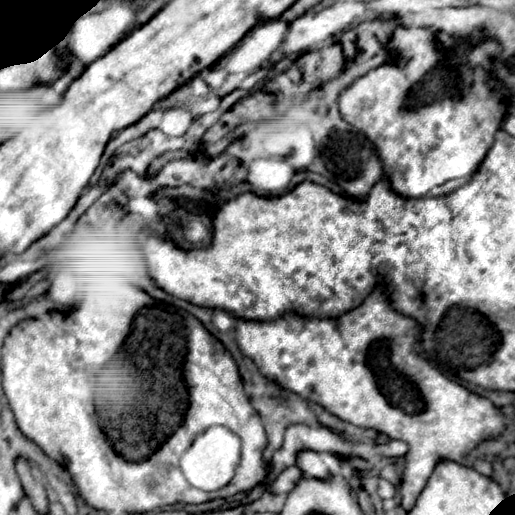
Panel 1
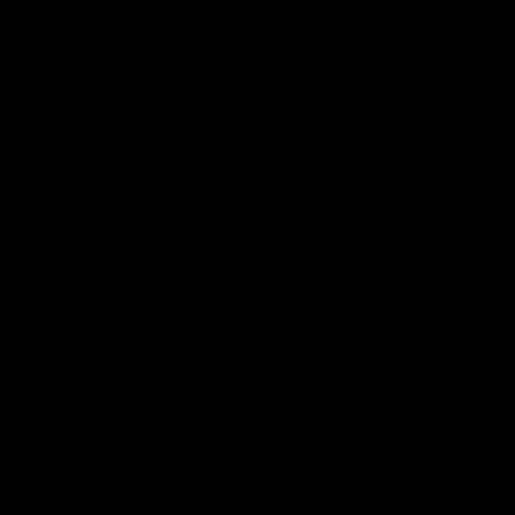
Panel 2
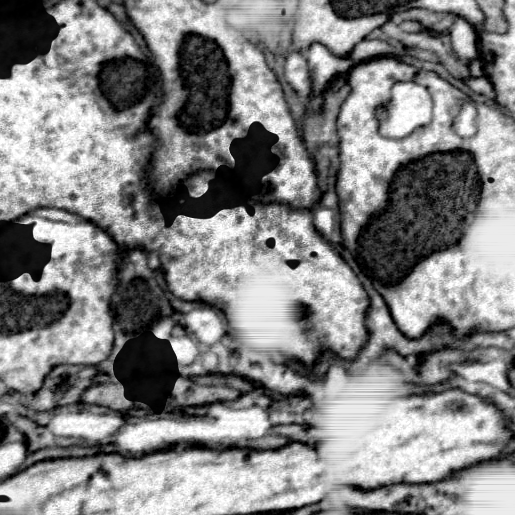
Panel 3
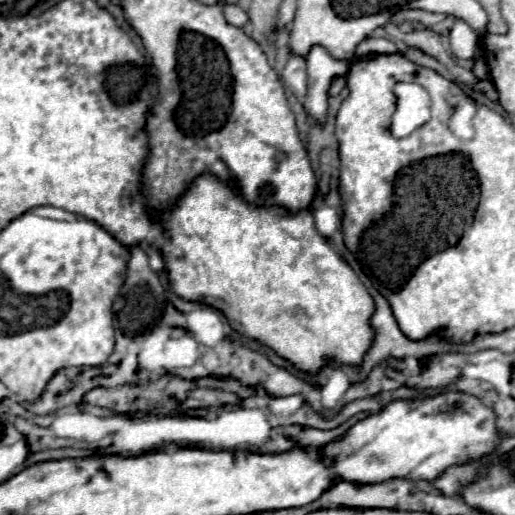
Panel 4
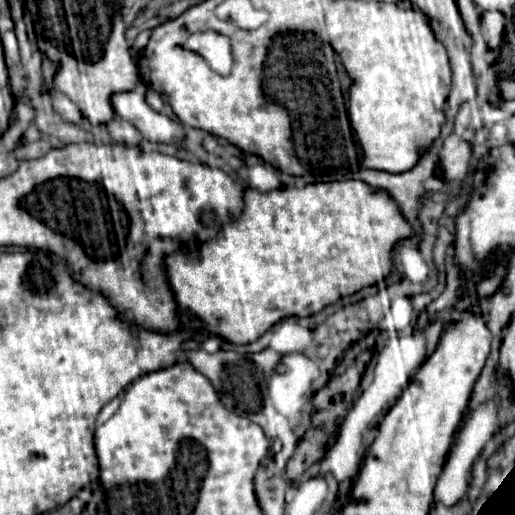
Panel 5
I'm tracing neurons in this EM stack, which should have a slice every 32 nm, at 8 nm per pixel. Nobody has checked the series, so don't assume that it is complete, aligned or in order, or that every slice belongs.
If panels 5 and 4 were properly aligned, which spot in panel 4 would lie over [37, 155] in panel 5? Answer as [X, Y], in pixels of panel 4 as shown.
[229, 16]

